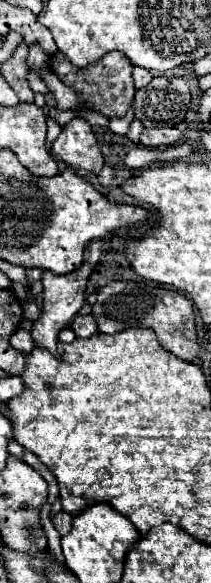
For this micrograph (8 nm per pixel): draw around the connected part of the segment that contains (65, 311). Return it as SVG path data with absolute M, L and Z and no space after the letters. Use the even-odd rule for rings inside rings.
M99 240L91 242L91 244L85 248L85 260L83 260L81 268L73 270L71 274L61 274L61 276L57 276L57 274L51 274L51 272L43 272L43 278L41 278L43 288L45 288L45 290L43 290L43 308L41 308L39 318L37 318L37 320L33 322L33 326L31 326L31 338L33 338L35 346L45 348L45 350L49 350L49 352L55 354L55 356L59 354L59 352L57 352L59 332L67 326L67 322L71 322L71 318L79 312L79 308L81 308L83 302L85 302L85 284L87 284L89 274L93 272L95 264L97 264L99 258L101 258L101 246L103 246L103 242L99 242Z

